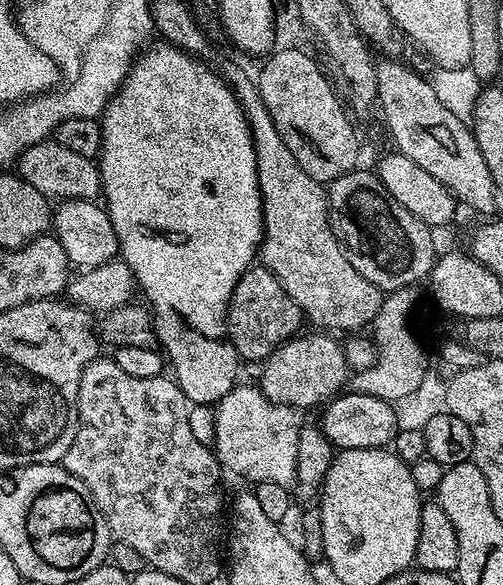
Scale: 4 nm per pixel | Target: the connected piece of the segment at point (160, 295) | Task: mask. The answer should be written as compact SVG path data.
M165 41L147 46L135 58L126 79L121 87L110 98L100 116L102 129L102 149L96 160L98 172L102 178L101 198L104 200L106 212L110 215L112 229L116 229L118 238L118 255L123 263L132 269L134 281L139 292L146 294L145 302L152 312L154 328L158 334L158 342L164 350L165 358L174 366L172 378L184 393L187 404L210 403L216 405L236 386L238 379L238 363L240 356L234 343L230 340L230 329L226 325L226 314L230 308L230 298L245 271L250 270L259 254L262 245L262 198L256 173L256 149L252 141L250 126L246 114L238 104L237 97L230 90L225 79L217 70L197 60L178 47L171 47Z

